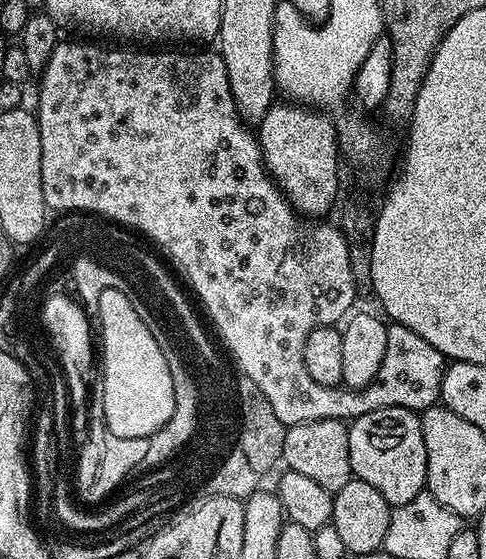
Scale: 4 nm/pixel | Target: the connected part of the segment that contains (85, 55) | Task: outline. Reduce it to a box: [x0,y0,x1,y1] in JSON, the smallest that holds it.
[34,41,446,428]

